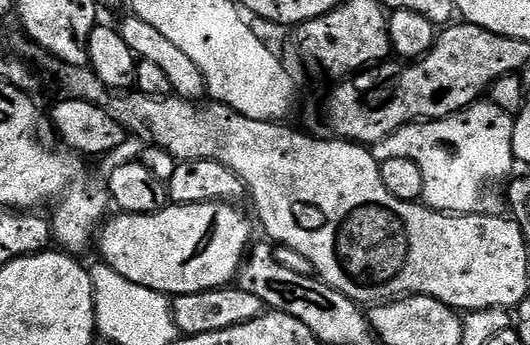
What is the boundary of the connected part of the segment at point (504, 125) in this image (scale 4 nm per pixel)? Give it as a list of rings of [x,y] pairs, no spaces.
[[[478,102],[442,120],[408,124],[372,145],[371,151],[379,162],[387,158],[411,158],[423,170],[421,200],[426,208],[454,216],[500,216],[503,212],[500,202],[485,200],[485,191],[489,184],[513,172],[513,121],[514,117],[499,105]]]

